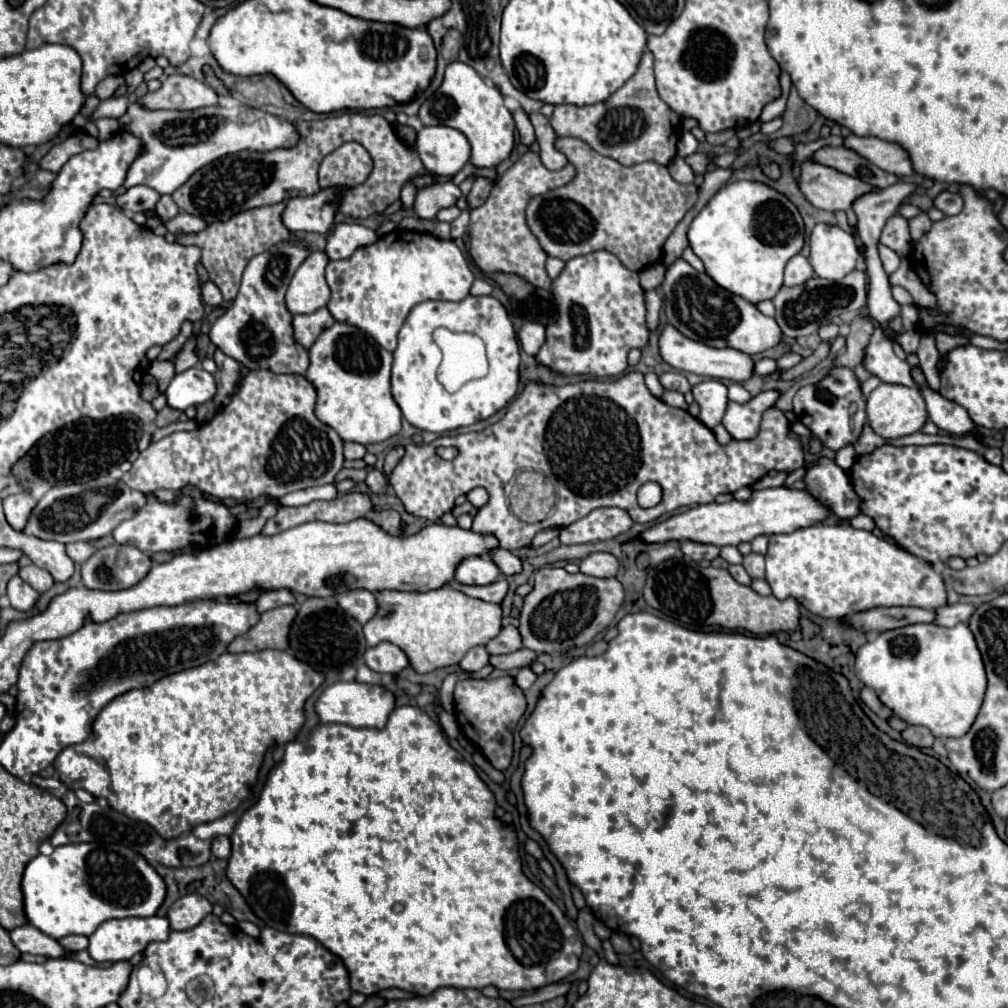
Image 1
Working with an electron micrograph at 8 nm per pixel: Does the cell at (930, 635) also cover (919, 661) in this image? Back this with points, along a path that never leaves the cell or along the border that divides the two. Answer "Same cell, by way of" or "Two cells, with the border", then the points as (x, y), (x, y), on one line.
Same cell, by way of (923, 648)

